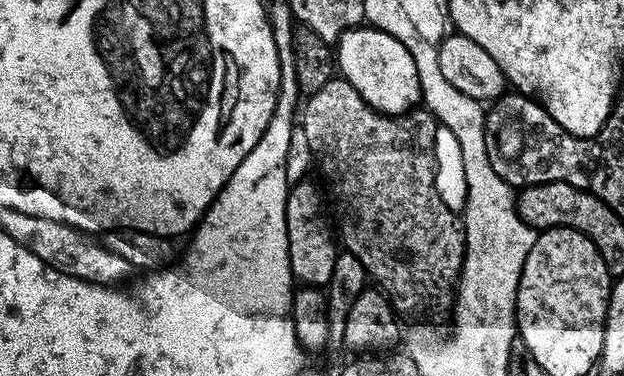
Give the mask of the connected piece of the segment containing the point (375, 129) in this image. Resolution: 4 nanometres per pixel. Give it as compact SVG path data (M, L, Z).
M333 79L330 83L326 83L326 87L322 87L322 91L311 94L305 101L308 102L305 105L303 102L302 105L302 113L304 109L302 127L306 131L306 143L310 143L310 151L314 155L315 164L318 169L320 165L325 179L332 184L332 189L336 192L336 201L340 204L341 211L345 213L345 217L340 221L340 233L338 231L342 245L342 240L344 240L343 248L358 258L369 278L376 277L375 284L386 294L388 302L391 303L397 314L424 313L427 309L446 307L448 309L453 304L457 282L460 280L460 270L463 267L464 222L456 211L446 207L435 189L435 133L438 126L435 117L424 107L417 107L403 115L379 113L377 109L370 107L370 103L366 103L366 99L362 99L362 95L358 95L358 91L354 91L354 87L349 81L343 79Z

